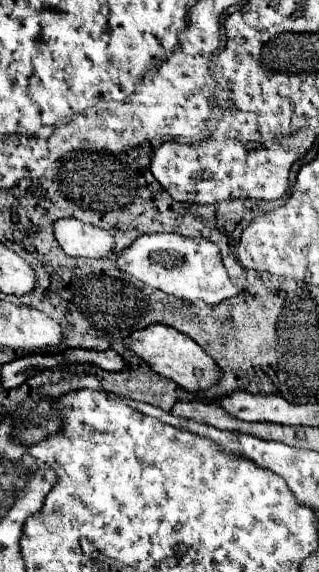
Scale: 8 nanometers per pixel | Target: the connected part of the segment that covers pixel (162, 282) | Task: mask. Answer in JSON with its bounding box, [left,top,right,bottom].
[115,233,239,305]

